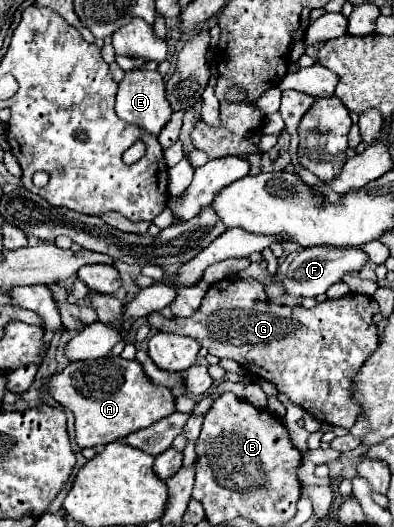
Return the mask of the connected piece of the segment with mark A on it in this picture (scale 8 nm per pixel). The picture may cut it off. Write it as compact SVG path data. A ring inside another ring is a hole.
M122 357L70 361L60 373L50 377L48 393L74 413L76 443L80 447L112 443L176 411L172 391L166 387L154 387L138 361L126 361Z

